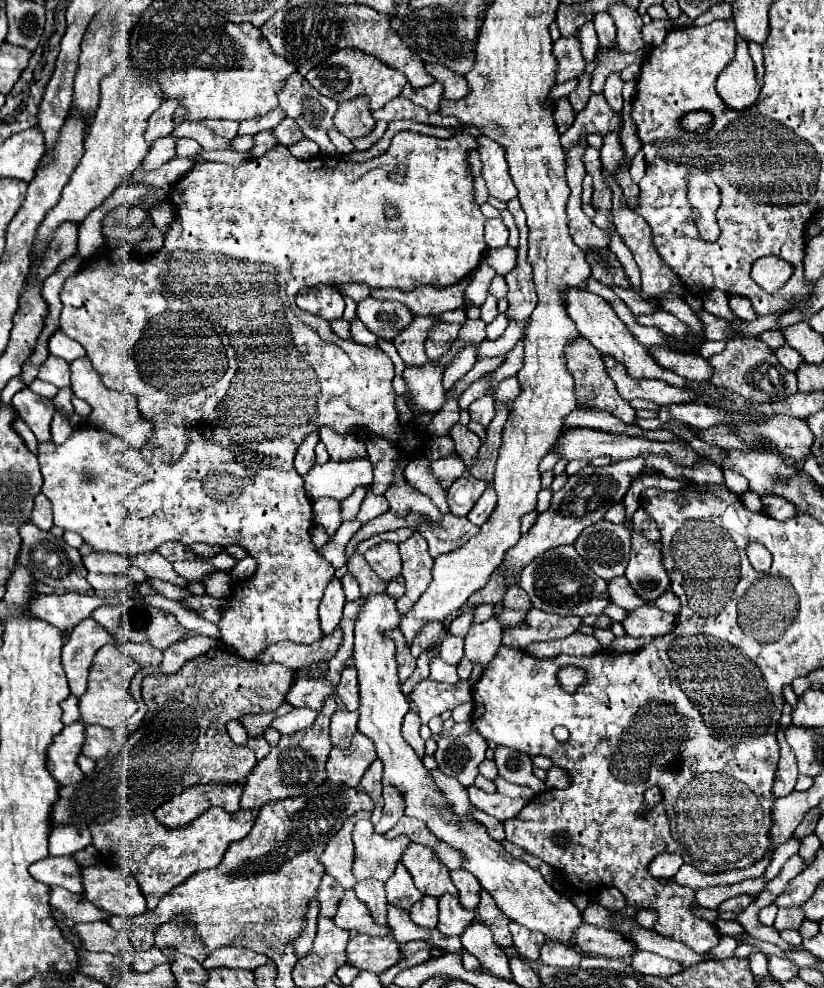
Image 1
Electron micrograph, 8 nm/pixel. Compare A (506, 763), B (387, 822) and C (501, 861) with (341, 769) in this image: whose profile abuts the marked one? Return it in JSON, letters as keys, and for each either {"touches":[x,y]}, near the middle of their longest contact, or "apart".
{"A":"apart","B":"apart","C":{"touches":[371,740]}}

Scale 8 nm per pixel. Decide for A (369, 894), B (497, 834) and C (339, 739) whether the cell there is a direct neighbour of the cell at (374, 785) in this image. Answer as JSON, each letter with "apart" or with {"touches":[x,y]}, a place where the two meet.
{"A":"apart","B":"apart","C":"apart"}

